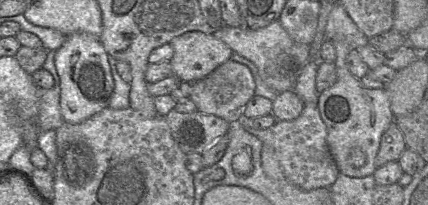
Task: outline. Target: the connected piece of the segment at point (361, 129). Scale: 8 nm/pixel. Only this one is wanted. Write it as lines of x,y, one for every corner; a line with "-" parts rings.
344,39
331,41
336,50
335,65
337,81
323,91
318,100
319,111
327,128
327,142
330,152
341,174
353,178
373,175
377,169
376,158
381,138
395,121
391,109
390,95
386,88
368,89
349,70
347,56
352,50

